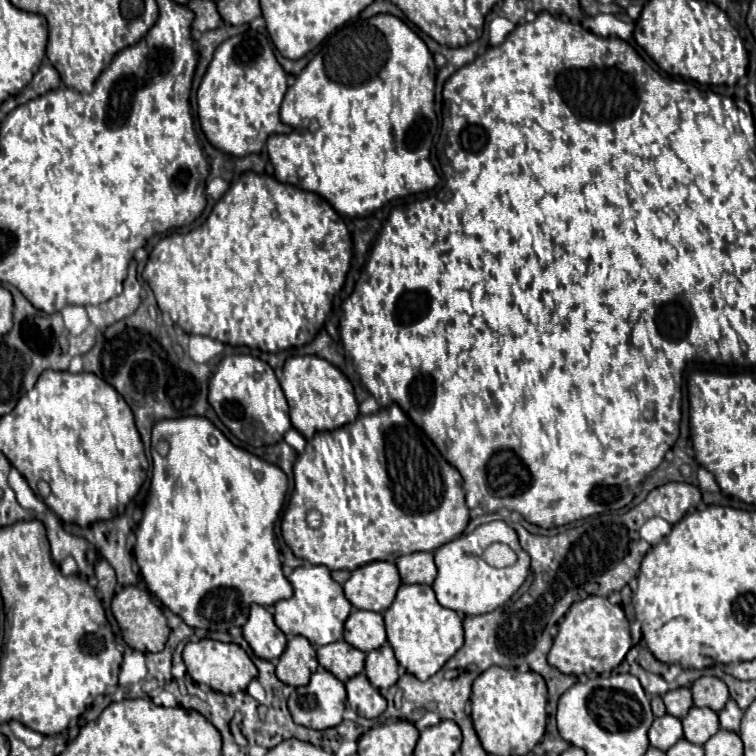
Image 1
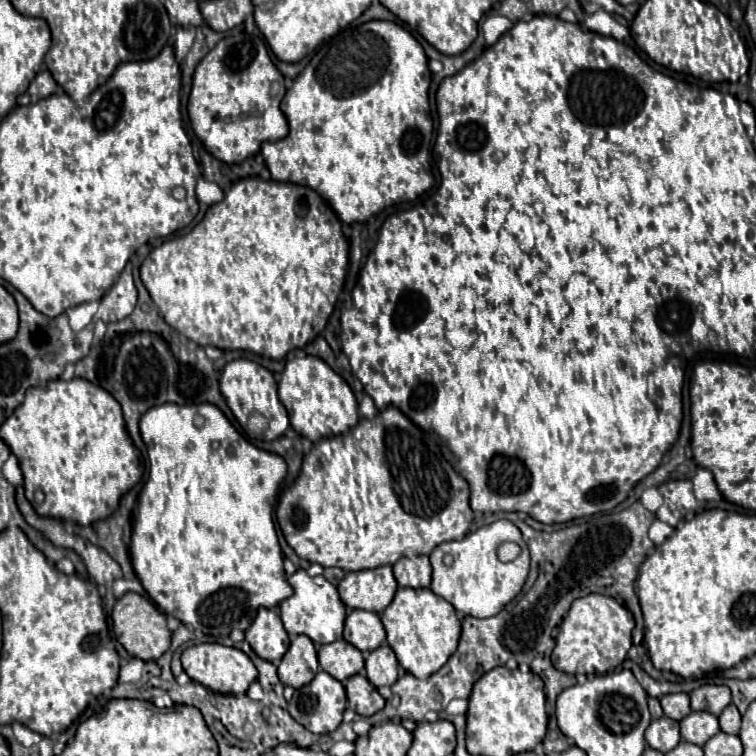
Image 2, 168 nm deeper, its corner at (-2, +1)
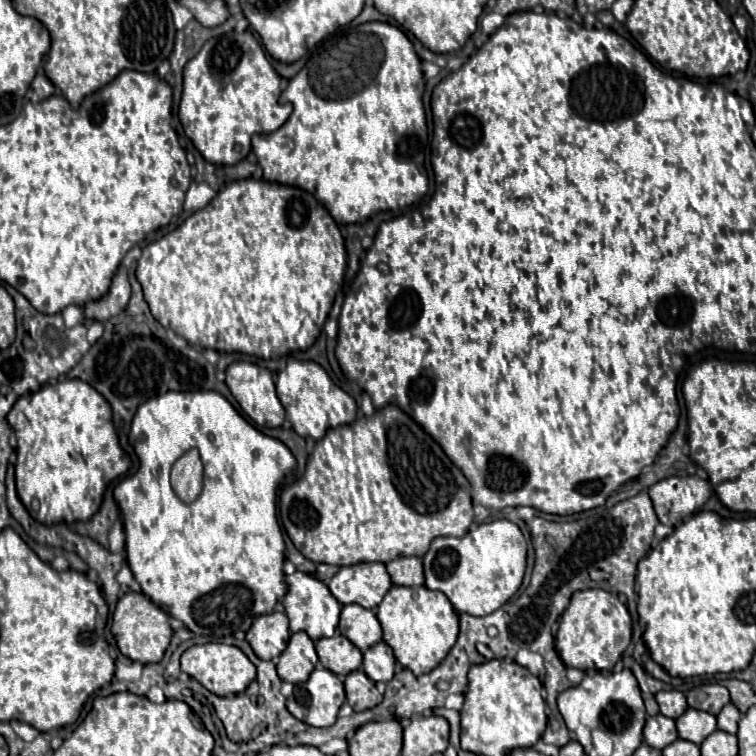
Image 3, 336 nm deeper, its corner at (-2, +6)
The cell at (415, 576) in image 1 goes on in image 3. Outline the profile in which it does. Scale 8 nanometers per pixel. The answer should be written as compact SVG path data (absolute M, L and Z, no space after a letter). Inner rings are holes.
M400 556L386 564L388 574L394 584L400 586L422 586L424 584L424 564L416 556Z

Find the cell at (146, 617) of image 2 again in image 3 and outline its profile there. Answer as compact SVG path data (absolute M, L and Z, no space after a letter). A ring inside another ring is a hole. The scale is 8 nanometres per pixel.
M126 592L118 600L112 618L114 618L112 634L124 656L128 656L130 660L138 660L142 664L162 660L162 656L170 644L170 638L172 638L172 628L168 622L168 614L160 606L156 606L150 598L146 598L140 592Z

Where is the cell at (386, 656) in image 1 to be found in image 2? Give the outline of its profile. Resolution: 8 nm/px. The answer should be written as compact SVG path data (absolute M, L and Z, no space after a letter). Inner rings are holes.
M382 645L368 653L366 677L374 687L392 685L398 679L398 659L388 645Z

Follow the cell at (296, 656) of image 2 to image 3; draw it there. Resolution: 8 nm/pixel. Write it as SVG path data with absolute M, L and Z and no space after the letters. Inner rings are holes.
M296 632L290 636L288 646L280 654L280 660L276 664L278 676L290 684L306 682L316 666L318 656L314 650L314 642L306 632Z

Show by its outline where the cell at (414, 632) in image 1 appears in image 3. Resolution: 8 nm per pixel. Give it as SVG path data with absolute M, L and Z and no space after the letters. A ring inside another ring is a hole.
M392 586L378 604L384 642L394 650L396 660L416 676L434 670L450 652L458 638L458 614L450 600L426 586Z

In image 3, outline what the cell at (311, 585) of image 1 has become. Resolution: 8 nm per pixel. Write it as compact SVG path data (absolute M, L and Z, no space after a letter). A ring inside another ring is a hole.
M294 572L292 576L286 576L286 584L288 584L288 592L282 600L286 616L290 620L290 630L292 632L308 632L308 636L312 640L320 640L324 636L334 636L336 626L338 626L338 618L340 618L340 602L330 594L328 586L314 578L312 574L306 572Z

